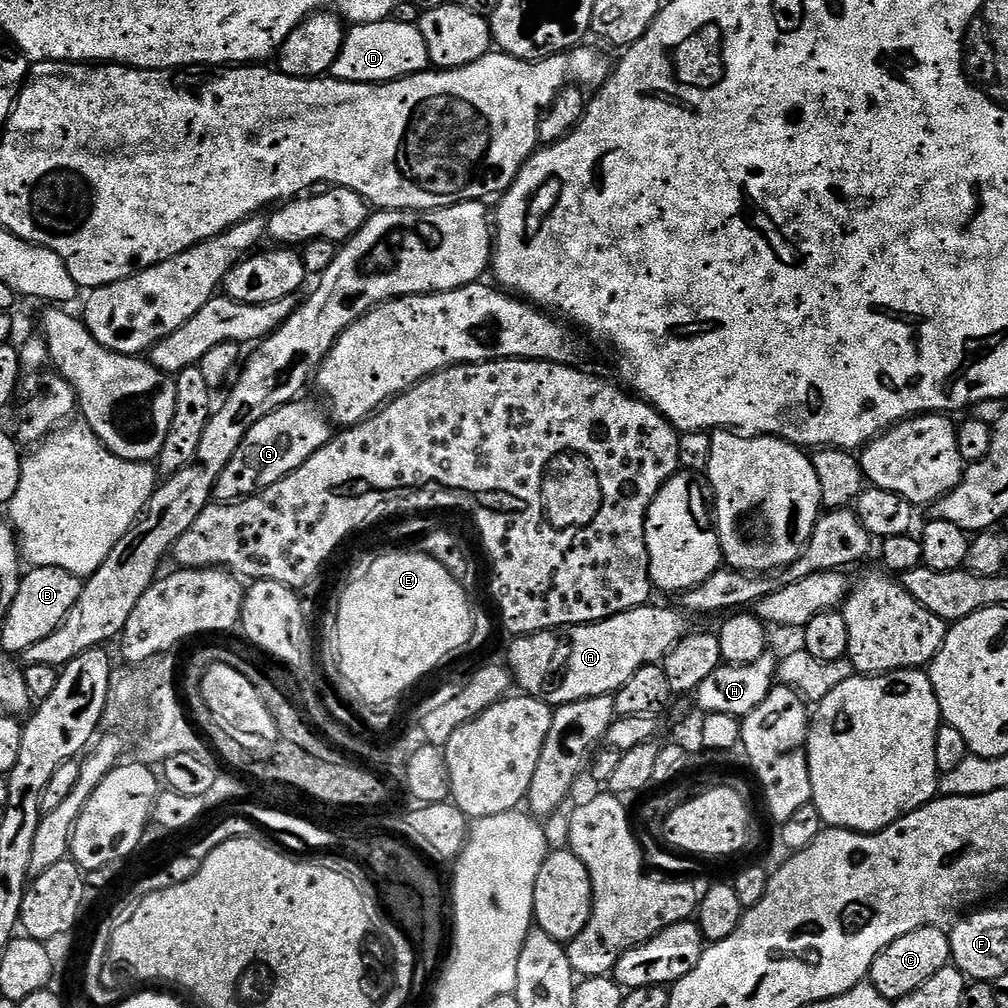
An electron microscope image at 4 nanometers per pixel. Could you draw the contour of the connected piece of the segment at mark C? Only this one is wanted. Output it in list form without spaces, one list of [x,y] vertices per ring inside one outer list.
[[[931,924],[918,930],[910,930],[910,934],[902,934],[874,958],[874,966],[870,966],[868,980],[890,1002],[906,998],[906,994],[914,994],[918,986],[922,986],[929,978],[934,978],[938,970],[949,967],[952,958],[950,935],[943,927]]]

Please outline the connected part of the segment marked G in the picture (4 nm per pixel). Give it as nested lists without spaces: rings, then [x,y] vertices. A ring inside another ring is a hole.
[[[304,399],[293,400],[291,404],[266,414],[256,425],[251,426],[238,450],[234,451],[233,458],[218,476],[212,492],[217,501],[243,500],[245,496],[261,492],[266,486],[274,486],[274,482],[298,470],[298,466],[302,466],[310,454],[322,450],[322,446],[328,444],[334,435],[334,424],[329,413],[321,405],[320,409],[314,401]]]

